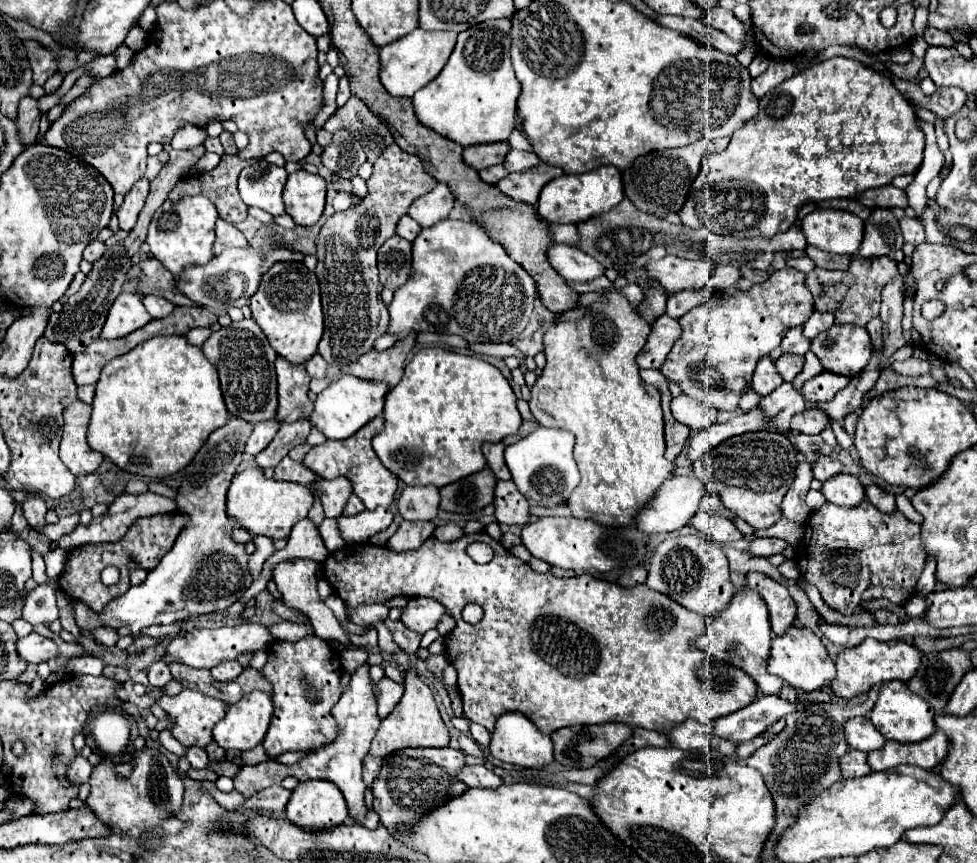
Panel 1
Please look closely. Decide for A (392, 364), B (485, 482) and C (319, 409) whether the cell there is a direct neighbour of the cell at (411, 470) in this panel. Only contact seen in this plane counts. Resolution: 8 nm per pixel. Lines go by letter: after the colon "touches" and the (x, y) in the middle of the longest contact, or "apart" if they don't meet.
A: touches (400, 379)
B: touches (463, 477)
C: touches (383, 402)

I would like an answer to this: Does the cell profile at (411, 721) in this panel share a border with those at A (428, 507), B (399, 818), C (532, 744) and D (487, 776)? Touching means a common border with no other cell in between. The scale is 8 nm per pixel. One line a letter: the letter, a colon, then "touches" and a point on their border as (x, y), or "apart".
A: apart
B: touches (415, 747)
C: apart
D: apart

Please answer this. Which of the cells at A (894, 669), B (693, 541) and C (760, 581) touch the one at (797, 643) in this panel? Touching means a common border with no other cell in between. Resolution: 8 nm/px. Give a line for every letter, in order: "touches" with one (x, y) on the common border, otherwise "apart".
A: touches (835, 670)
B: apart
C: touches (785, 631)

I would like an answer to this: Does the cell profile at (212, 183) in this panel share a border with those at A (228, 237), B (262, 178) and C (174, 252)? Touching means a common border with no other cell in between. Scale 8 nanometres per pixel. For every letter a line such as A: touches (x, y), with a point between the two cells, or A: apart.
A: touches (226, 220)
B: touches (237, 185)
C: touches (197, 194)

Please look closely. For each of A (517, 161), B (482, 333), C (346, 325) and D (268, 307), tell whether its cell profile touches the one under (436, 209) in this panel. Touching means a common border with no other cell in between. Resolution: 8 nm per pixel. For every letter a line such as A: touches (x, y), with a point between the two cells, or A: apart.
A: apart
B: touches (435, 223)
C: touches (419, 197)
D: apart

